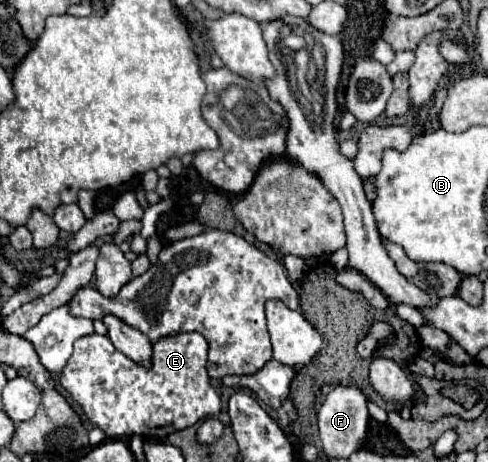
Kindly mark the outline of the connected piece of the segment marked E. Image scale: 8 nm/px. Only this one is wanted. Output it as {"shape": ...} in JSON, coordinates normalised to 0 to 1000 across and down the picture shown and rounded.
{"shape":[[[189,721],[164,729],[152,742],[152,764],[127,803],[123,829],[148,855],[148,864],[168,877],[176,903],[197,924],[205,924],[221,950],[254,942],[266,946],[275,937],[291,946],[336,950],[357,933],[393,924],[398,916],[443,903],[455,890],[451,855],[430,833],[430,816],[422,807],[422,764],[426,764],[426,742],[410,721],[365,721],[357,729],[340,729],[316,742],[311,799],[291,799],[287,790],[275,790],[254,764],[246,764],[221,729]]]}

